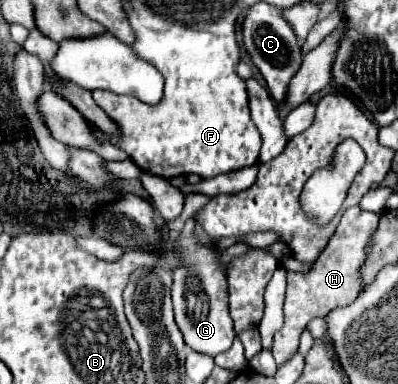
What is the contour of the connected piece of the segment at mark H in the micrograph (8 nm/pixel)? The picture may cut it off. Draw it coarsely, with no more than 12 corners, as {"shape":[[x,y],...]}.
{"shape":[[347,209],[310,271],[286,271],[286,363],[310,319],[350,305],[378,215]]}

